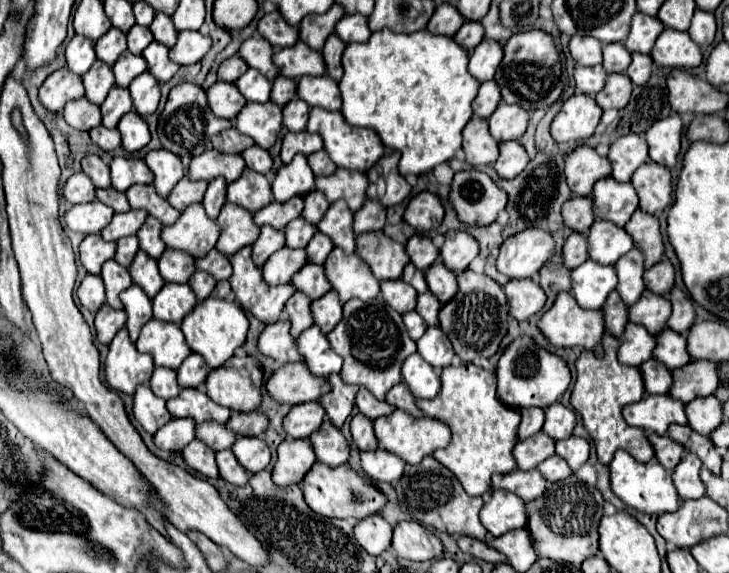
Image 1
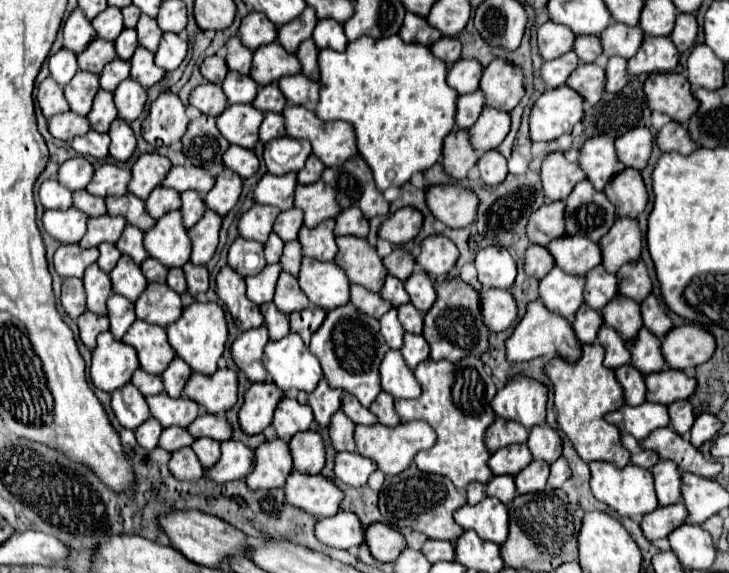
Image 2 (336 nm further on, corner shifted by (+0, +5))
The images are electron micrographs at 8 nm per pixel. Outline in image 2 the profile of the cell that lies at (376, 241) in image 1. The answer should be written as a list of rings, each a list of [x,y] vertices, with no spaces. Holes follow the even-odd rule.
[[[338,236],[338,254],[334,262],[344,270],[350,284],[360,284],[370,292],[380,292],[386,280],[386,268],[366,240],[356,236]]]

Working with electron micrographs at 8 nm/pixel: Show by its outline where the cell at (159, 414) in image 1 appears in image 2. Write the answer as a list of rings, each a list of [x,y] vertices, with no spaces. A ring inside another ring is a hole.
[[[130,382],[112,392],[112,410],[118,422],[130,430],[136,430],[144,420],[150,418],[144,396]]]

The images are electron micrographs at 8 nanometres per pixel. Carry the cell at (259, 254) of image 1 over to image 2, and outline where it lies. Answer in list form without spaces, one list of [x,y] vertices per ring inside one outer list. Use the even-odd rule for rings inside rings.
[[[236,238],[234,244],[228,250],[228,264],[240,274],[240,276],[252,276],[258,274],[264,266],[264,254],[262,254],[264,246],[254,242],[254,240],[244,240],[244,238]]]

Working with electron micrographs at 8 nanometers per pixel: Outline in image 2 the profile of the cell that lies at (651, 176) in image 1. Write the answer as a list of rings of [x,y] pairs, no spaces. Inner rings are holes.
[[[624,168],[602,190],[614,204],[616,216],[636,218],[648,204],[648,190],[638,170]]]

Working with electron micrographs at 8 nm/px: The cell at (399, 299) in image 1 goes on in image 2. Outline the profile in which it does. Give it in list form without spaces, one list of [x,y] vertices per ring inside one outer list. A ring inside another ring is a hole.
[[[350,286],[350,304],[356,306],[356,310],[362,310],[362,314],[370,314],[374,318],[380,318],[392,308],[386,300],[380,298],[380,294],[368,292],[362,286]]]

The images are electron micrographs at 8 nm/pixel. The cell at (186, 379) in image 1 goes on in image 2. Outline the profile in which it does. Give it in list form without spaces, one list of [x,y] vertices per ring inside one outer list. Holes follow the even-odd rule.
[[[174,358],[168,368],[162,372],[162,382],[164,382],[164,394],[170,398],[178,398],[182,394],[182,386],[190,378],[192,370],[182,358]]]

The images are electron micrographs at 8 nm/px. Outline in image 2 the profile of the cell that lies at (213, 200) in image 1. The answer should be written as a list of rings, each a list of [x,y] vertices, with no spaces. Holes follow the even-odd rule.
[[[194,190],[182,192],[182,194],[180,194],[180,200],[182,200],[182,206],[180,206],[182,224],[184,224],[186,228],[192,228],[192,226],[202,218],[202,214],[206,212],[206,204],[204,204],[202,196],[196,194]]]

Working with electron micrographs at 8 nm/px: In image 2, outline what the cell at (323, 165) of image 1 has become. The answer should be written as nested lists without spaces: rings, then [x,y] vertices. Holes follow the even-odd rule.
[[[310,156],[310,158],[306,160],[306,166],[296,174],[296,176],[298,176],[298,184],[314,184],[314,182],[318,182],[322,170],[324,170],[322,162],[320,162],[318,158]]]

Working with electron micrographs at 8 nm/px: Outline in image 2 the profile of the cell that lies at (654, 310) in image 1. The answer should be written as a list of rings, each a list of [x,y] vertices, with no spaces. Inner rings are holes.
[[[620,294],[614,296],[612,302],[600,310],[600,314],[602,314],[604,324],[614,328],[626,342],[634,340],[638,330],[642,328],[640,304],[626,296],[620,296]]]

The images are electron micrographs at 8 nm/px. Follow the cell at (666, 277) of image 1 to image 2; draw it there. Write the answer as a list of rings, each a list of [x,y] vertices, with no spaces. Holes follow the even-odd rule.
[[[642,260],[624,264],[616,272],[616,278],[618,278],[618,292],[622,296],[630,298],[630,300],[642,302],[650,294],[650,290],[652,290],[652,280],[650,280]]]

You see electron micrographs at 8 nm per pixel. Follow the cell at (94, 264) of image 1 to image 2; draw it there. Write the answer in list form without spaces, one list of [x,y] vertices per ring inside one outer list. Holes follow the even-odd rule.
[[[62,244],[54,254],[54,270],[60,278],[82,278],[86,266],[94,264],[98,258],[98,248],[82,250],[78,244]]]

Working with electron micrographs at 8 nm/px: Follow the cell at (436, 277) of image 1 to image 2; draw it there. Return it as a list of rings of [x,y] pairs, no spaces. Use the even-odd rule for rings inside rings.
[[[416,270],[406,282],[404,282],[404,288],[410,296],[410,302],[414,304],[416,310],[422,310],[422,312],[428,312],[430,306],[434,304],[436,300],[436,292],[434,292],[434,284],[432,284],[432,278],[422,272],[422,270]]]

